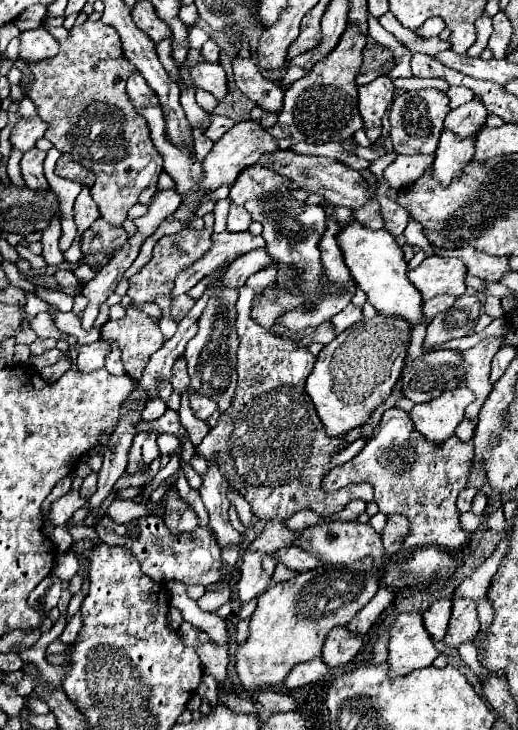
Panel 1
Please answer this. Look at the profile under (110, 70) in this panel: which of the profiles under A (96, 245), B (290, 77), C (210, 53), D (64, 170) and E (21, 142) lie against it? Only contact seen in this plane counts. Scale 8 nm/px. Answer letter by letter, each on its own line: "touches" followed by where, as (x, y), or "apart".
A: touches (110, 222)
B: apart
C: apart
D: touches (82, 166)
E: touches (45, 121)

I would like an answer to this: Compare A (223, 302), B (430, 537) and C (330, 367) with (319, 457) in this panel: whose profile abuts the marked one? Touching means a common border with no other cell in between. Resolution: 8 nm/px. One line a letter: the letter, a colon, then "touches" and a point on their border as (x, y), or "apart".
A: touches (236, 351)
B: touches (328, 490)
C: touches (314, 405)

